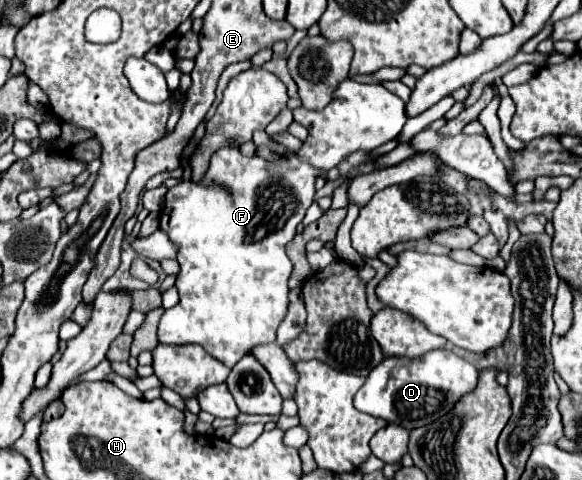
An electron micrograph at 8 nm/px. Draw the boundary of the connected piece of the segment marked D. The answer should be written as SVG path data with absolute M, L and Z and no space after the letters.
M446 349L430 351L418 359L386 357L370 371L364 387L354 397L354 407L410 431L446 415L466 393L476 389L478 375L480 371L472 363L446 353Z

